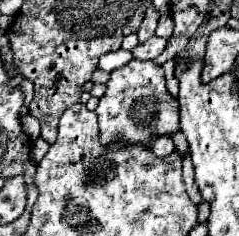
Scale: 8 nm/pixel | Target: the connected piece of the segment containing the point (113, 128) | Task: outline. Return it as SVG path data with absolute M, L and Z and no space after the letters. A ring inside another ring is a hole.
M129 60L125 66L111 72L107 80L107 92L99 98L97 106L99 128L103 136L103 144L115 140L123 134L129 142L139 142L149 148L149 140L157 134L173 134L179 130L179 102L169 94L165 86L163 68L153 64L151 60ZM163 104L163 110L157 110ZM135 108L139 114L135 116Z

